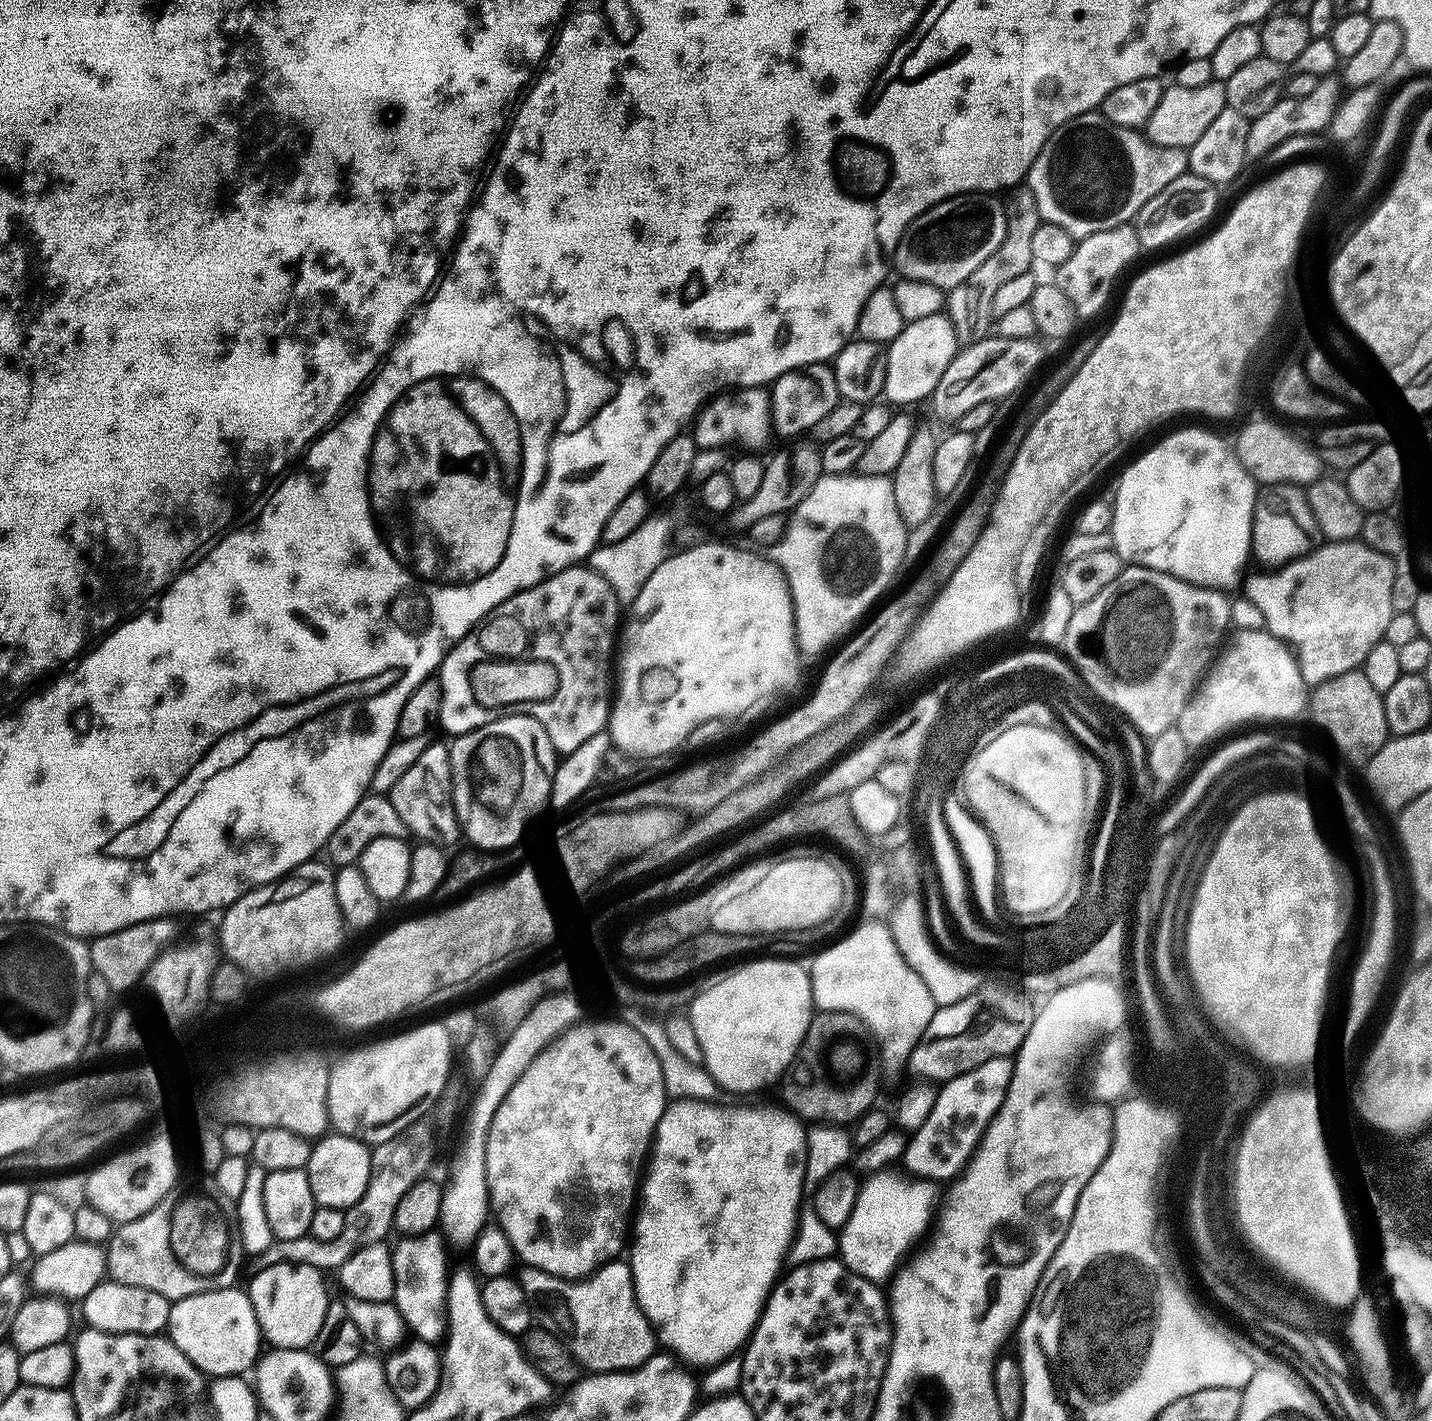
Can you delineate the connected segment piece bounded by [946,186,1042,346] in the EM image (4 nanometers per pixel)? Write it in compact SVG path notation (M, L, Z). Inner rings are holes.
M1027 186L1017 187L1009 196L1012 197L1007 197L1006 200L1006 238L1002 238L1002 246L998 246L998 250L994 250L994 254L990 254L990 258L986 258L986 262L982 262L982 266L978 266L978 270L974 270L974 274L970 274L970 278L966 278L959 286L947 293L946 315L954 326L957 345L970 345L970 336L968 336L970 326L968 324L974 320L974 310L978 310L976 322L974 322L974 344L985 339L994 324L993 317L990 315L994 294L998 294L998 290L1002 290L1002 286L1006 286L1006 282L1018 278L1018 274L1033 271L1034 253L1030 245L1034 233L1042 223L1038 202L1034 202L1034 194Z

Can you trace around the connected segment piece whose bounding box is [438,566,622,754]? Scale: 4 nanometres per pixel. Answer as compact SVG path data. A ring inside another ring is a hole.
M573 566L553 572L545 576L542 583L516 592L509 600L503 600L483 623L447 649L438 669L441 684L439 727L444 727L449 732L449 737L455 738L503 717L502 714L494 714L494 718L486 714L480 704L472 702L472 694L468 690L466 670L486 652L494 654L498 660L508 660L510 666L546 664L554 668L556 676L562 682L560 694L552 702L542 706L520 706L520 716L529 716L542 722L557 753L567 754L578 750L589 740L601 735L610 724L610 709L614 704L614 649L618 644L618 629L622 624L620 611L622 605L617 600L610 582L606 582L606 578L602 578L602 574L598 574L590 566Z

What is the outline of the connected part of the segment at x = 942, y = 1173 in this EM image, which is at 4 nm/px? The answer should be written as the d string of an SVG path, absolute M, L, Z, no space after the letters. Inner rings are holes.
M1007 1056L990 1058L990 1062L974 1066L974 1070L966 1070L966 1074L943 1081L941 1088L944 1089L931 1101L930 1118L911 1133L903 1152L902 1164L913 1172L913 1177L952 1182L968 1168L992 1120L1000 1113L1012 1081L1012 1065L1013 1061Z

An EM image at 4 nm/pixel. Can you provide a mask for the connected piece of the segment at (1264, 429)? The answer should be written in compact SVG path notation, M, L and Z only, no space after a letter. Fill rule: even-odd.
M1252 420L1236 436L1234 455L1253 481L1264 484L1301 484L1307 486L1321 479L1322 465L1317 449L1307 448L1280 424L1268 420Z

